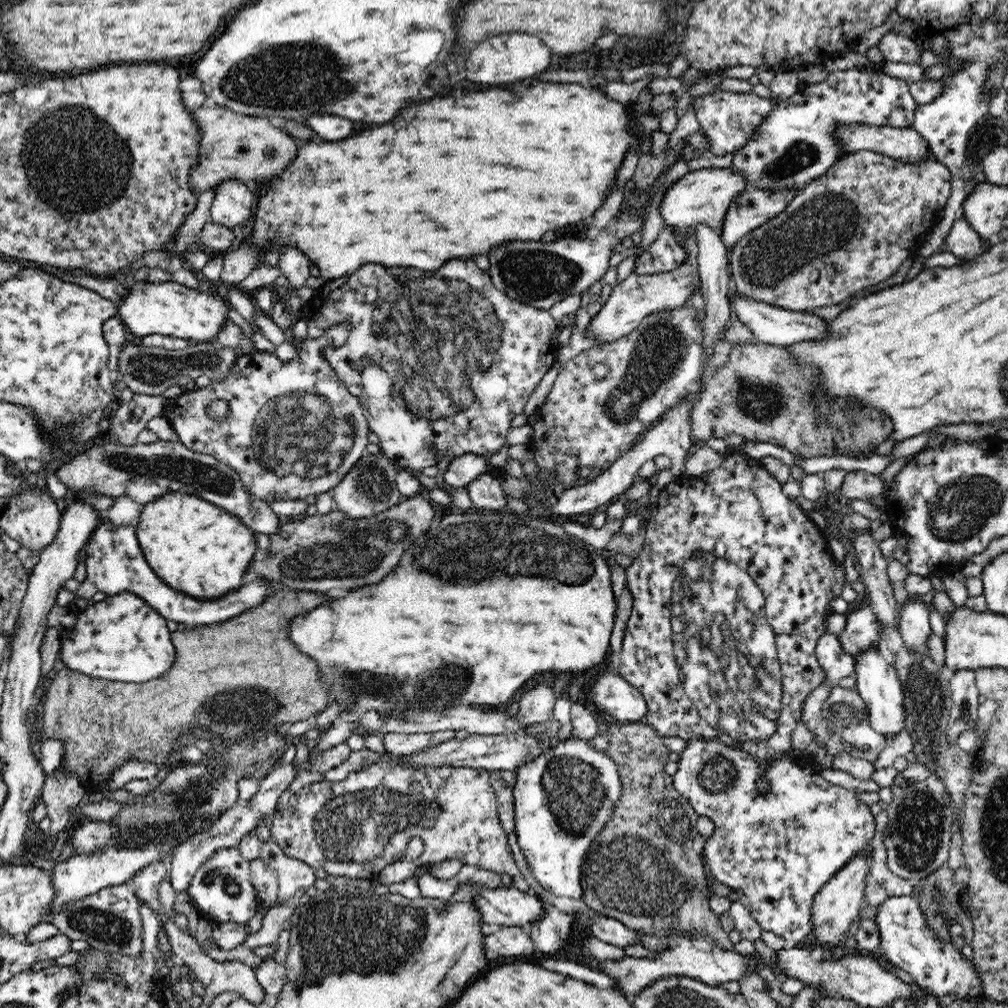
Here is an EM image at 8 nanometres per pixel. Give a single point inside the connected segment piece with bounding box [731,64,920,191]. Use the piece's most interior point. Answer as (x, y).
(793, 145)

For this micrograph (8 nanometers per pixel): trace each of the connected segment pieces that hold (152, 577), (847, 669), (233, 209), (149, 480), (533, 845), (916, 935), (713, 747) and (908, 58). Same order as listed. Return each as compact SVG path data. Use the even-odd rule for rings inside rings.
M104 516L100 526L90 535L83 548L86 577L78 587L76 596L78 604L91 602L97 592L107 596L131 592L146 601L146 604L161 614L166 620L183 622L188 627L216 624L230 620L241 612L259 605L272 591L281 587L275 582L268 582L248 573L243 576L240 588L224 593L215 599L197 599L186 593L170 588L148 564L139 545L134 527L118 527Z
M824 634L816 643L815 655L826 675L824 685L838 685L841 678L856 676L854 654L843 651L835 634Z
M228 179L218 183L215 190L216 197L212 202L212 208L210 208L211 219L215 224L226 226L230 230L236 230L236 226L242 228L252 225L251 220L255 219L251 214L252 208L254 208L254 196L248 188L248 183L242 183L238 179Z
M158 439L153 443L137 442L134 446L112 441L76 452L66 458L61 468L54 469L56 477L67 488L74 488L83 497L104 495L116 498L128 494L143 506L165 494L180 491L223 508L237 516L254 533L273 535L283 521L272 511L271 503L253 496L232 467L218 462L213 456L186 448L181 441Z
M570 735L560 740L556 748L534 757L515 768L516 784L513 790L515 809L515 833L517 843L524 853L536 881L554 896L566 896L582 900L581 872L596 835L610 821L616 801L622 794L622 781L618 765L605 752L589 746L589 741Z
M914 895L888 897L877 906L873 919L879 932L882 955L893 966L911 974L918 987L928 989L936 997L957 994L960 999L986 999L975 965L967 961L951 942L936 938L936 933L928 928Z
M692 736L686 740L677 764L673 787L689 800L694 813L700 817L696 829L706 838L703 860L708 873L737 892L739 901L763 930L771 930L789 944L798 943L813 931L811 906L816 893L855 854L870 856L876 816L872 816L870 808L858 800L854 791L826 781L820 775L820 765L808 755L790 760L786 754L778 760L758 763L744 750L718 740ZM762 776L768 783L765 793L756 787Z
M888 31L882 35L882 39L877 42L877 47L884 55L884 60L892 60L894 62L906 62L914 64L920 58L922 49L917 40L911 39L906 35Z

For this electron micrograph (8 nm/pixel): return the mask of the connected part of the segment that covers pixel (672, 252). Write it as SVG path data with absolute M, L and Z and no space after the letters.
M665 225L658 239L636 257L632 273L664 274L684 265L688 252L684 251L676 240L675 230Z

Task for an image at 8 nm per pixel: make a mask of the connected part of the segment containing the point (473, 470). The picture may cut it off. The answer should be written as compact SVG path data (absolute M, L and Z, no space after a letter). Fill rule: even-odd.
M468 453L450 460L448 470L441 478L447 486L465 488L474 478L480 478L482 474L490 474L486 468L485 455Z

